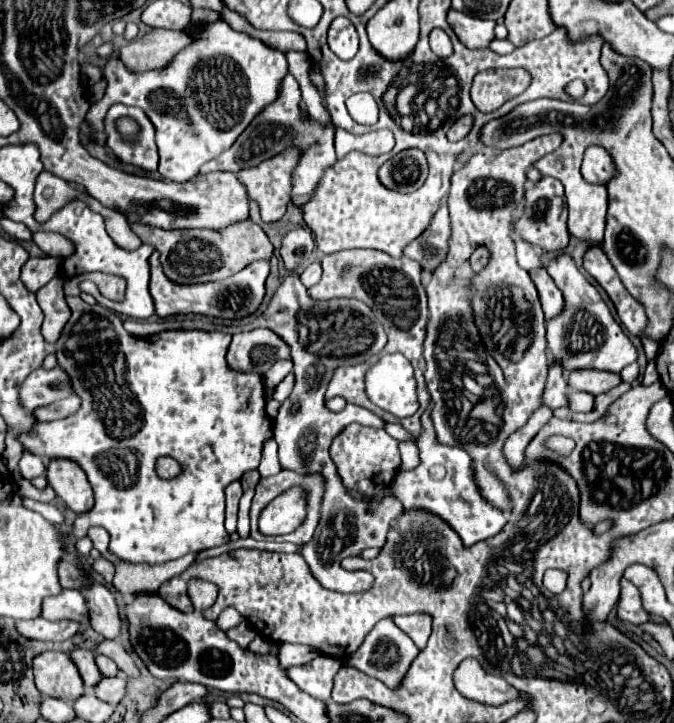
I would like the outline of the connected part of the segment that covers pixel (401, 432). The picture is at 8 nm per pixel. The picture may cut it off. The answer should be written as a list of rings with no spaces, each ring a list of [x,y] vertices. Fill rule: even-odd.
[[[387,423],[385,427],[383,427],[393,439],[397,439],[397,441],[403,441],[403,439],[409,439],[409,441],[413,441],[413,435],[411,433],[407,433],[403,427],[399,427],[399,425],[391,425],[391,423]]]

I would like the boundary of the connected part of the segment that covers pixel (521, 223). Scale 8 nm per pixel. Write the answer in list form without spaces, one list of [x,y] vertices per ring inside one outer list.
[[[541,177],[533,189],[525,191],[525,213],[515,221],[515,231],[519,237],[543,251],[563,251],[569,245],[569,231],[567,231],[567,207],[565,207],[565,193],[559,179]]]

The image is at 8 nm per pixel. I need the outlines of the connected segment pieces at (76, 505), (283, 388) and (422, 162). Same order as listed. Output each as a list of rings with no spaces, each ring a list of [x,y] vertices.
[[[65,459],[47,463],[47,481],[57,497],[75,513],[85,513],[93,507],[93,489],[83,469]]]
[[[289,373],[289,375],[275,387],[275,395],[273,395],[273,397],[275,397],[277,401],[285,401],[285,399],[291,395],[293,385],[295,385],[295,375]]]
[[[409,149],[393,155],[379,167],[379,181],[399,193],[417,191],[427,177],[427,159],[423,151]]]

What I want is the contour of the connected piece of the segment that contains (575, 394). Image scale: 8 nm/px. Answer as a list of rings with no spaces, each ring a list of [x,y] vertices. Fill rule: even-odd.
[[[571,391],[569,395],[569,411],[589,411],[593,407],[593,395],[583,391]]]

